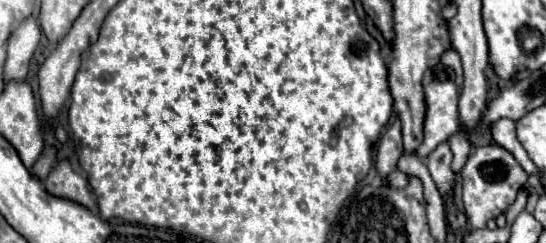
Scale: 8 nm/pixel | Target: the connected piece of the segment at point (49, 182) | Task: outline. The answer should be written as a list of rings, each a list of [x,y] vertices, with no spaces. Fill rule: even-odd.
[[[61,160],[57,164],[57,168],[51,170],[51,174],[45,180],[45,190],[57,198],[77,202],[91,212],[95,212],[95,208],[97,208],[97,202],[95,202],[91,190],[87,188],[87,180],[81,174],[73,172],[71,164],[67,160]]]

